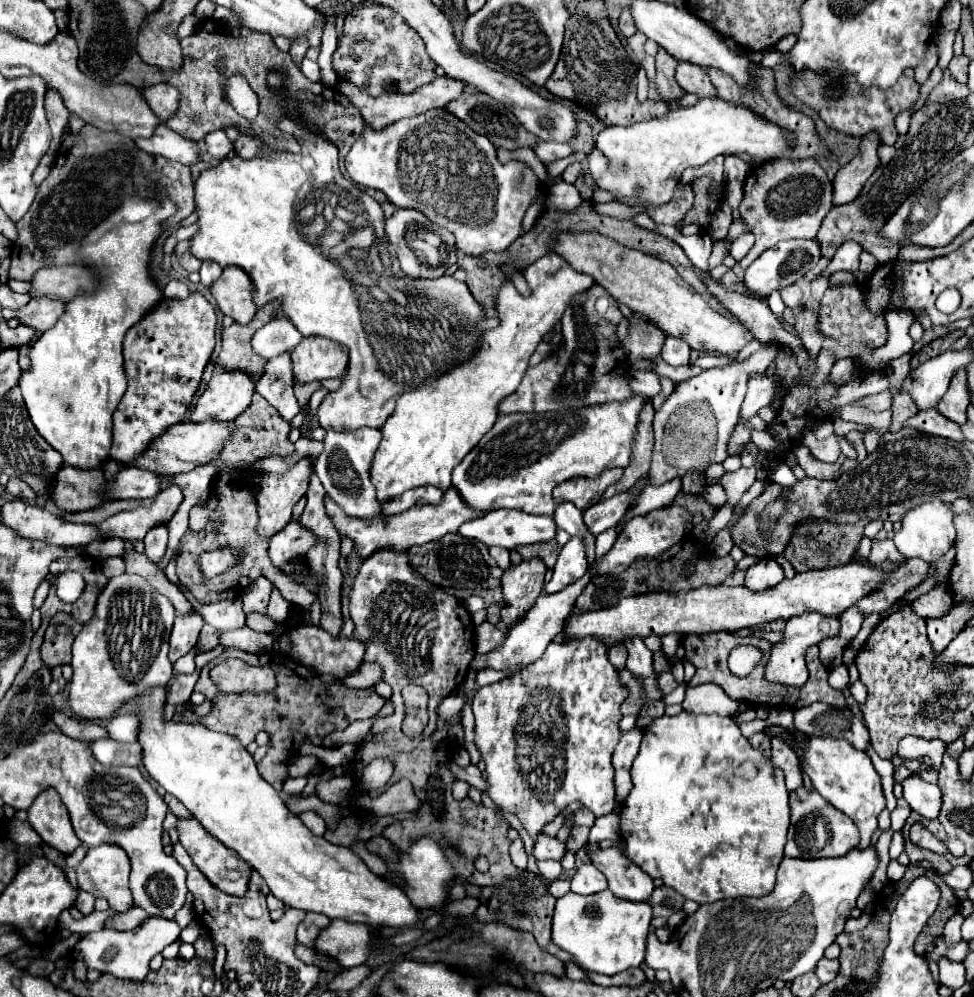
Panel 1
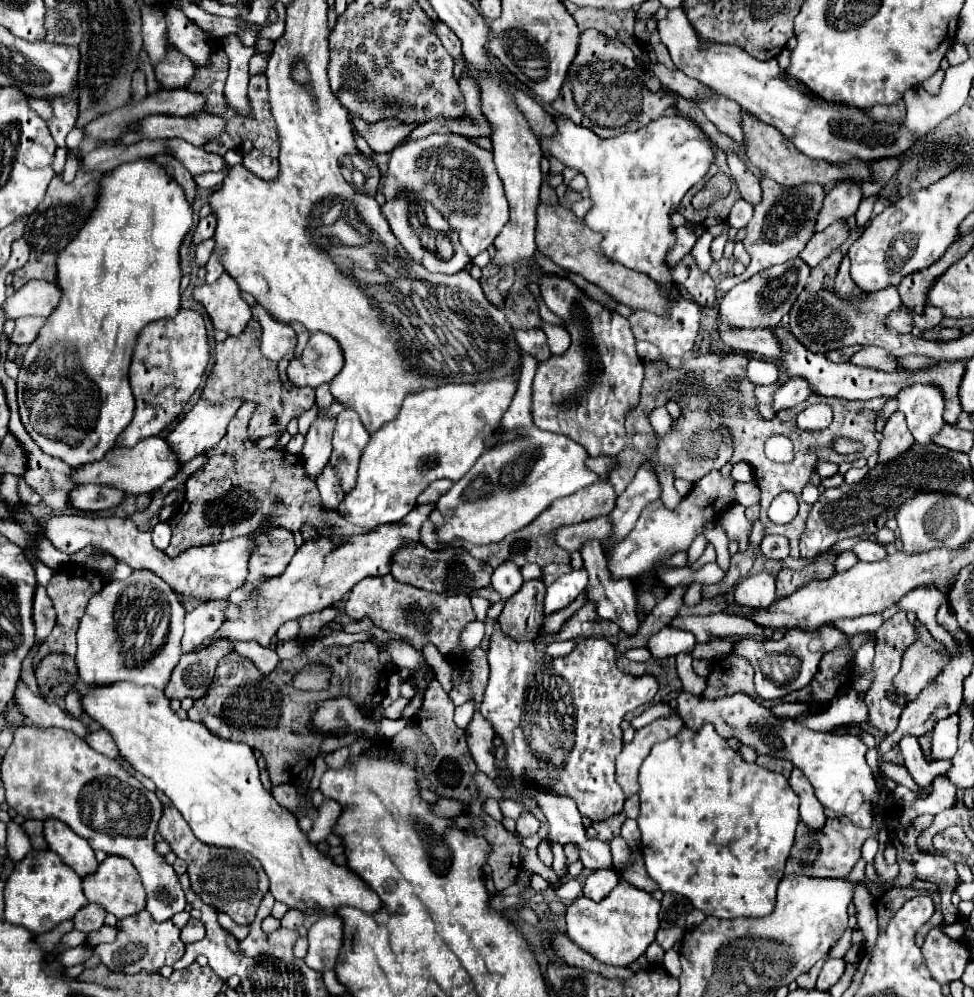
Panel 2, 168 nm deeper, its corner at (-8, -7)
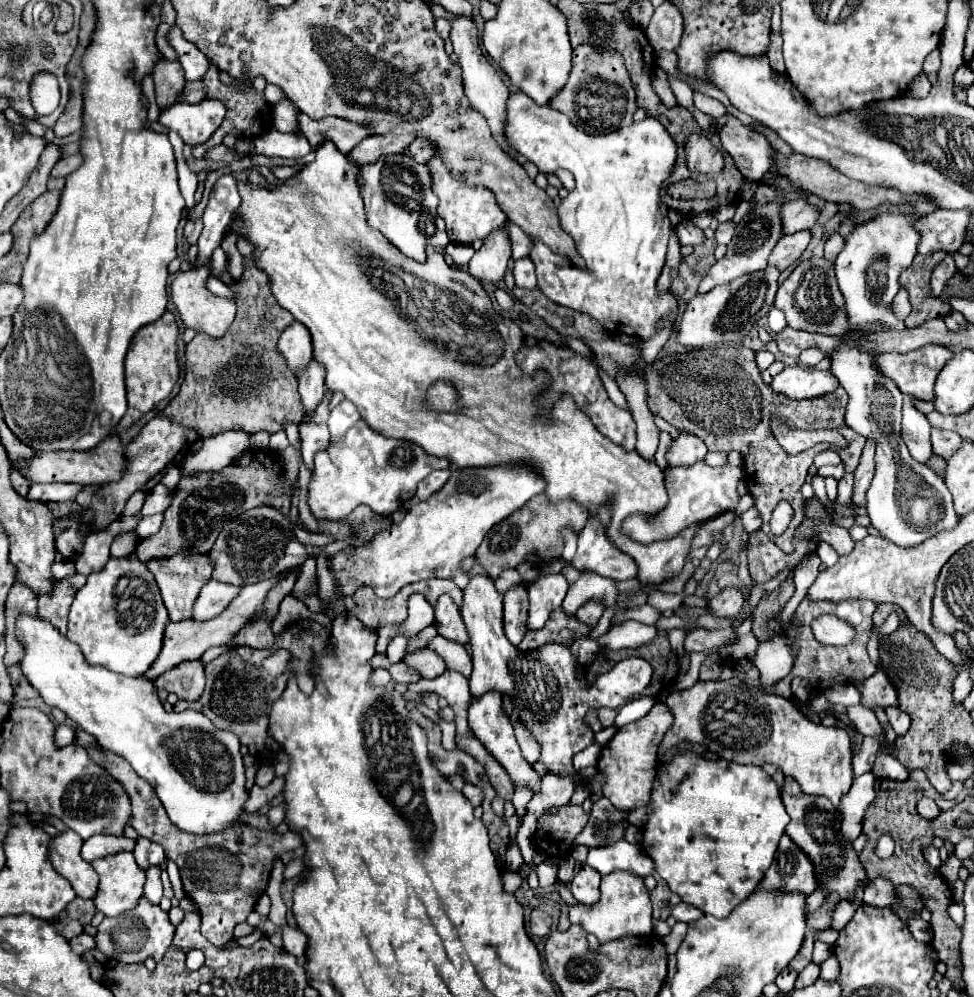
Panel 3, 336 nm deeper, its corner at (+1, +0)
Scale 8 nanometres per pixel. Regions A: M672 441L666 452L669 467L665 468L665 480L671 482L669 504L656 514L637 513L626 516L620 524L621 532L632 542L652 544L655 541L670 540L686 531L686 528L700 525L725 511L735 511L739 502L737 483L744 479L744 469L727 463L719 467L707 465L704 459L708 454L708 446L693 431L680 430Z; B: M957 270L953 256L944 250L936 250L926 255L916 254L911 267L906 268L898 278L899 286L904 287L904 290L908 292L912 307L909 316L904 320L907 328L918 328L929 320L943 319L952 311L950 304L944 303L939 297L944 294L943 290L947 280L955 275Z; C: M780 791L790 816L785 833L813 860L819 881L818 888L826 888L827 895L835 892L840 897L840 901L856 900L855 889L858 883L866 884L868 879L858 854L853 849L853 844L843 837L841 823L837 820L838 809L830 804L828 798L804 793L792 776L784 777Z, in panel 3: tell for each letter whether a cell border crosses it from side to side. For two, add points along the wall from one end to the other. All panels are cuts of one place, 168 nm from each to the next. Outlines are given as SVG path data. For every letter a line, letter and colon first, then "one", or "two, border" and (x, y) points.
A: two, border (703, 461), (696, 460), (685, 466), (669, 467)
B: two, border (948, 253), (933, 269), (929, 279), (930, 292), (938, 298)
C: one

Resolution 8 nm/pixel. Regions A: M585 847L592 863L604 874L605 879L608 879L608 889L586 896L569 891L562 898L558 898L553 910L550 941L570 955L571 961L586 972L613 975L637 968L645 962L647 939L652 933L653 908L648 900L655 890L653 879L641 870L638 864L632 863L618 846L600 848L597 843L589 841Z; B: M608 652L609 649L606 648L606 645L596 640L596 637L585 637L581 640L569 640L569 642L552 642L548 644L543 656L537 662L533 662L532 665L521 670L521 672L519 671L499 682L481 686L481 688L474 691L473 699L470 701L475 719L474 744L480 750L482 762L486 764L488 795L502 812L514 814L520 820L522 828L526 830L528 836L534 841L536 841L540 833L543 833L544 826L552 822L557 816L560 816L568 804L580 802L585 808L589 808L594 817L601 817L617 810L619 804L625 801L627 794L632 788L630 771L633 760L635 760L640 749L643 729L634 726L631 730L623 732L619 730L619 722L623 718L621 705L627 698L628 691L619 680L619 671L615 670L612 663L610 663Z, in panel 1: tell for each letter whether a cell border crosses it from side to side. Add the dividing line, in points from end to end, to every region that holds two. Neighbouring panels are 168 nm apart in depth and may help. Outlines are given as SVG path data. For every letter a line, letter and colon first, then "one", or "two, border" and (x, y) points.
A: two, border (608, 889), (620, 898), (647, 902)
B: two, border (622, 732), (610, 758), (614, 771), (612, 783), (618, 804)

